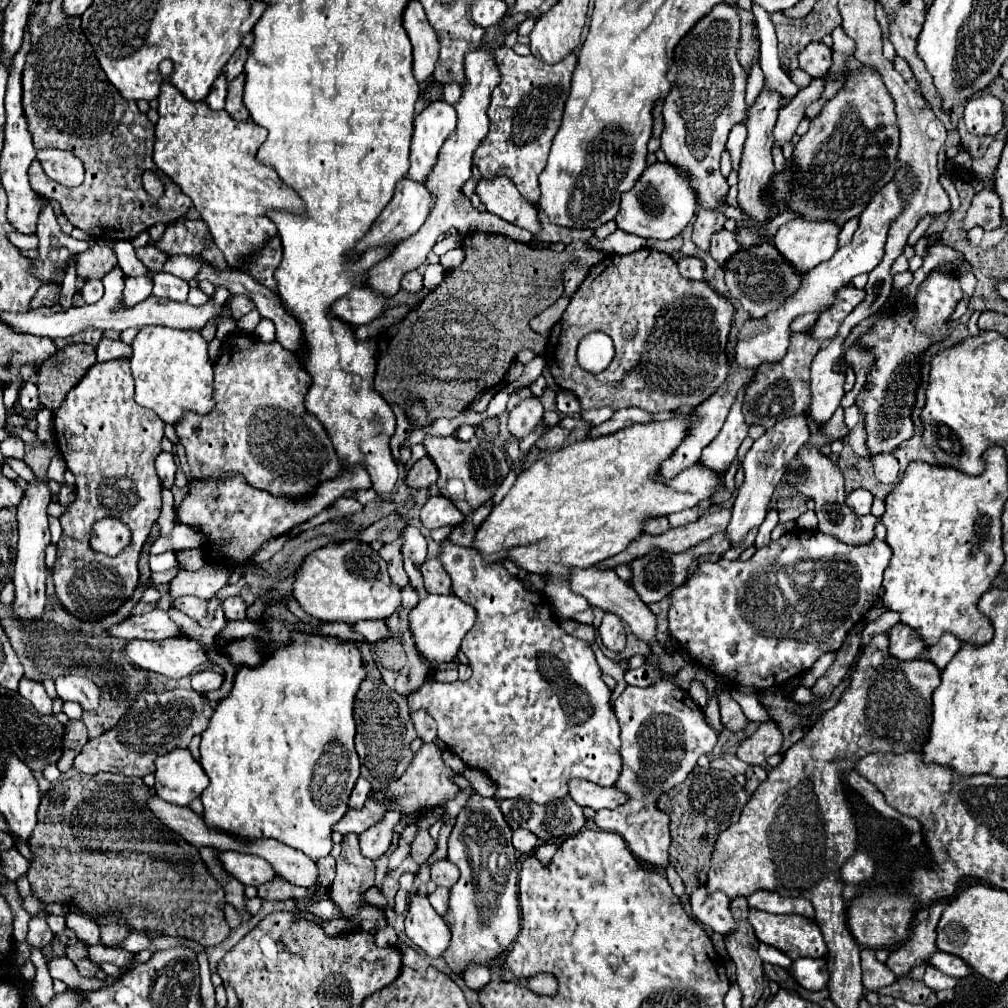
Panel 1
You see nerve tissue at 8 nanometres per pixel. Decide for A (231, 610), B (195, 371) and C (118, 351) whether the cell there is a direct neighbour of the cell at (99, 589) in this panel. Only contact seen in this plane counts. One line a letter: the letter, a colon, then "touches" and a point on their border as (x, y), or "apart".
A: apart
B: touches (138, 403)
C: touches (113, 359)

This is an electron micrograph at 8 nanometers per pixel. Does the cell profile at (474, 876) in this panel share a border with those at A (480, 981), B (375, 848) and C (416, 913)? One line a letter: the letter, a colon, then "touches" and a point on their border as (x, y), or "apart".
A: touches (475, 964)
B: apart
C: touches (449, 937)

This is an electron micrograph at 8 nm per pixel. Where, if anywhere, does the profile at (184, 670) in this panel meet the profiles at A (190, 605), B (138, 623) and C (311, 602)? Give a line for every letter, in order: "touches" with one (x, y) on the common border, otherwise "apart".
A: apart
B: touches (155, 640)
C: apart

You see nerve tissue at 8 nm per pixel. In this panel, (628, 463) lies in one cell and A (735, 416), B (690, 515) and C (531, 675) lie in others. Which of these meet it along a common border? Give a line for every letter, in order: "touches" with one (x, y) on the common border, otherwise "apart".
A: touches (710, 470)
B: touches (681, 509)
C: touches (482, 557)

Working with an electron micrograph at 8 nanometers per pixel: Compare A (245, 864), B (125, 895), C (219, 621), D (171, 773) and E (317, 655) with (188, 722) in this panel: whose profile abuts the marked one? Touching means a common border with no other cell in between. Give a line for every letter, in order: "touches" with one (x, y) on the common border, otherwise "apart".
A: apart
B: touches (105, 772)
C: touches (207, 700)
D: touches (165, 755)
E: touches (209, 721)

